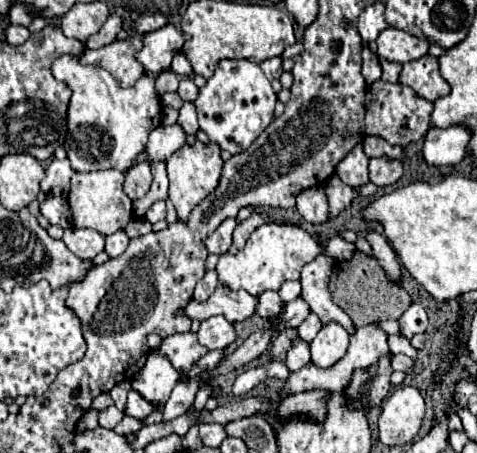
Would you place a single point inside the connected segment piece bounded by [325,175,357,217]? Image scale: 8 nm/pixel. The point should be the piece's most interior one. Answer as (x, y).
(340, 195)

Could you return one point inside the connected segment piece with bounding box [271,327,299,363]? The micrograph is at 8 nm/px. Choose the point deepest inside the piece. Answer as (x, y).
(281, 344)

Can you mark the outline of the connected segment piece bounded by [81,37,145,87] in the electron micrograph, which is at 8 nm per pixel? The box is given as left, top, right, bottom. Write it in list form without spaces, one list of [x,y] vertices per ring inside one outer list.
[[[129,37],[125,41],[113,41],[111,45],[105,45],[97,51],[87,49],[81,55],[81,63],[99,65],[105,71],[109,71],[121,87],[131,87],[145,73],[141,63],[135,59],[135,53],[141,47],[143,43],[139,37]]]

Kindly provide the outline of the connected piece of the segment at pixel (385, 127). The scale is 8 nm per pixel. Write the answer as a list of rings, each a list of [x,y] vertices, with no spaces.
[[[375,81],[367,89],[367,115],[365,115],[365,135],[377,135],[383,137],[389,145],[399,145],[407,147],[413,141],[419,141],[425,137],[429,131],[431,123],[431,111],[433,103],[427,99],[421,99],[415,95],[413,89],[397,83],[385,83],[385,81]]]

